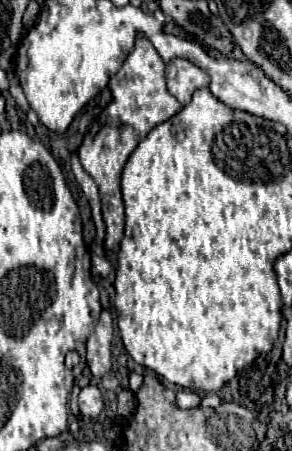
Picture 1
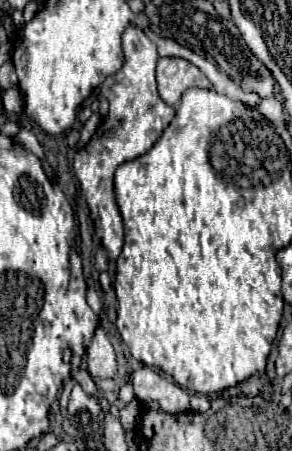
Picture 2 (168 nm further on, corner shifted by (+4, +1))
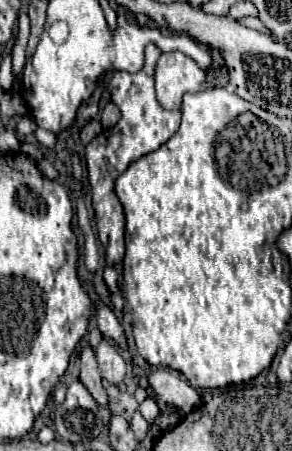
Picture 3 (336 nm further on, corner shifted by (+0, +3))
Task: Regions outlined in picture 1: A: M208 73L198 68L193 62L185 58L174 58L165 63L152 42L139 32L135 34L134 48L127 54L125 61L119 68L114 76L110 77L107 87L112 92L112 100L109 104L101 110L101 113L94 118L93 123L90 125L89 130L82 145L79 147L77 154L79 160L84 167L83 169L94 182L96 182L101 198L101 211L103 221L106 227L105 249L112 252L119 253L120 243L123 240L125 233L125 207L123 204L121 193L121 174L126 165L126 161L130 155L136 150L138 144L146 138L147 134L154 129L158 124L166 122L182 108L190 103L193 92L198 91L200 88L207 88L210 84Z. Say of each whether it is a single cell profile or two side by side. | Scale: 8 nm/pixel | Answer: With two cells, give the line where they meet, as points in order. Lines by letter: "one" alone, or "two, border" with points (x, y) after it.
A: two, border (165, 63), (164, 79), (167, 91), (183, 106)

